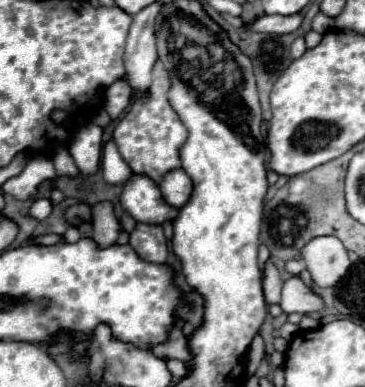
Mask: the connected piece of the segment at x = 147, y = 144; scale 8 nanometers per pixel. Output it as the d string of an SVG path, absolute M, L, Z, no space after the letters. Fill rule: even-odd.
M156 60L152 70L152 84L144 94L132 94L132 104L126 114L116 122L112 138L134 174L144 174L156 184L170 170L182 166L180 148L186 142L186 126L180 122L178 114L170 106L166 94L172 86L170 72L164 68L162 60Z

